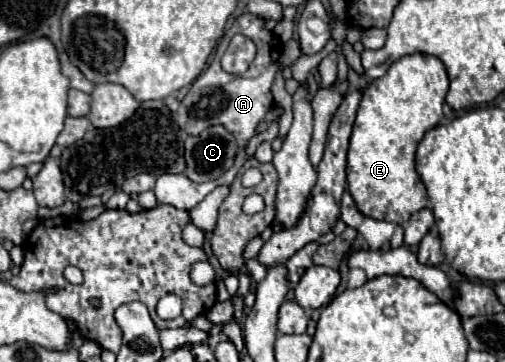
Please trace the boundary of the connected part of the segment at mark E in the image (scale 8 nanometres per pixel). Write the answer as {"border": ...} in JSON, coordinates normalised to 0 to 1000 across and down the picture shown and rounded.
{"border":[[[850,149],[790,160],[762,210],[727,238],[687,425],[687,514],[719,597],[802,619],[814,591],[842,575],[846,530],[822,470],[822,414],[838,370],[873,337],[885,249],[881,182]]]}

